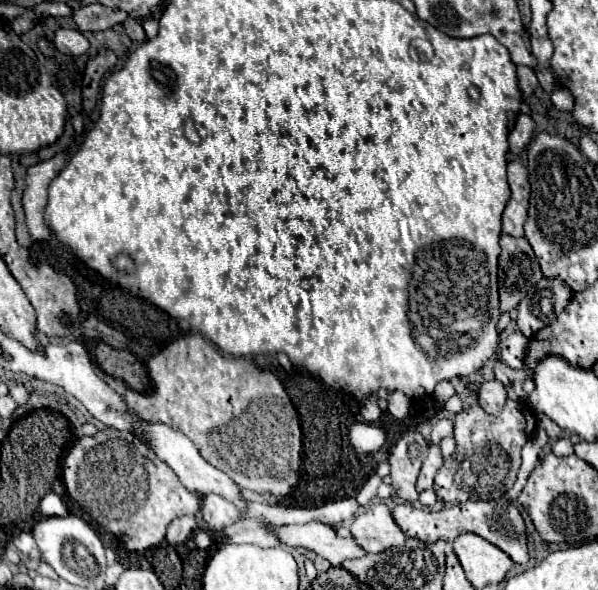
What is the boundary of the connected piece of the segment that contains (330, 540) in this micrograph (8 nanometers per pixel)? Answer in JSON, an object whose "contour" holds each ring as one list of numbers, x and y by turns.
{"contour":[[303,523,303,525,269,525,269,531,277,535,283,545,303,547,325,557,333,567,341,565,345,559,363,557,365,551,355,543,355,539,341,539,325,523]]}

